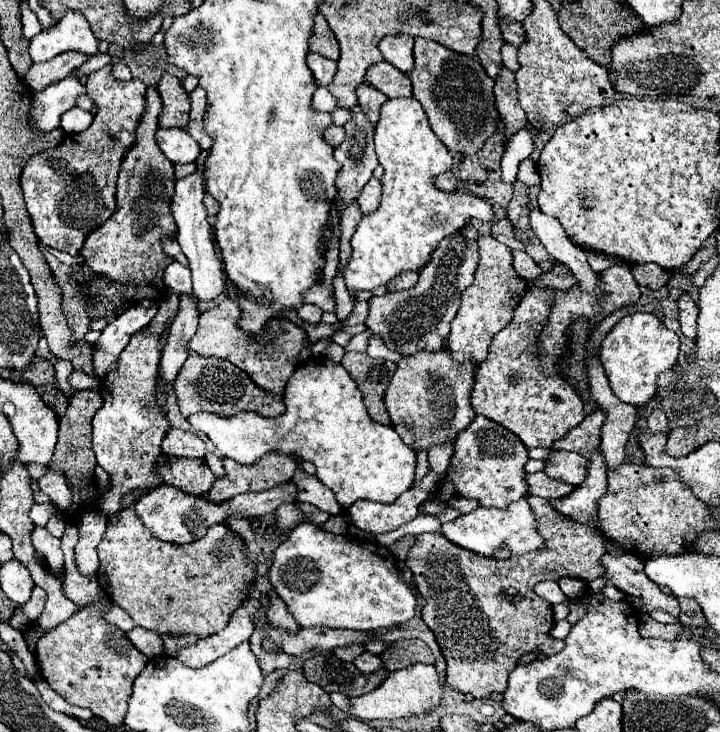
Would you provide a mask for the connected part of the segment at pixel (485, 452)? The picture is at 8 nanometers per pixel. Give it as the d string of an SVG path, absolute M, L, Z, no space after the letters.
M477 416L473 424L455 440L455 454L451 458L451 462L459 468L451 476L455 494L461 498L475 498L481 506L505 508L509 500L517 500L517 496L527 496L523 480L523 466L527 460L527 450L517 440L517 436L513 436L497 422L491 422L485 416Z

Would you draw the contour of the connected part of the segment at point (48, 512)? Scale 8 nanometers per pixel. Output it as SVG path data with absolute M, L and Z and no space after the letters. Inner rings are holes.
M49 502L35 503L31 506L31 510L29 510L29 518L33 520L35 526L45 526L47 520L49 520L55 512L56 509Z

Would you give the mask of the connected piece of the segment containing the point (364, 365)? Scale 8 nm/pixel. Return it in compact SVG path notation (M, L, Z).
M345 352L341 364L363 392L363 402L369 410L369 416L379 424L389 424L389 414L385 412L383 394L385 388L389 386L389 380L397 364L387 360L377 360L359 352Z

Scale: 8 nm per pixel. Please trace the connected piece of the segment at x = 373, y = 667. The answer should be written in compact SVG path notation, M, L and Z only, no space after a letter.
M363 652L361 656L355 658L355 666L357 666L359 672L363 672L363 674L371 674L371 672L377 672L377 670L383 668L383 660L381 660L381 656Z

